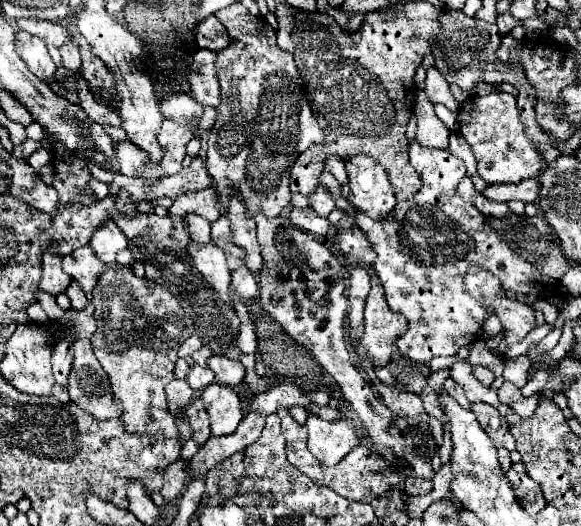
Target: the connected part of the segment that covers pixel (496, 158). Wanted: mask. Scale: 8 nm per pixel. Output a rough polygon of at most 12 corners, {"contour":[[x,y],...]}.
{"contour":[[473,95],[459,131],[479,175],[519,183],[543,171],[515,97]]}

